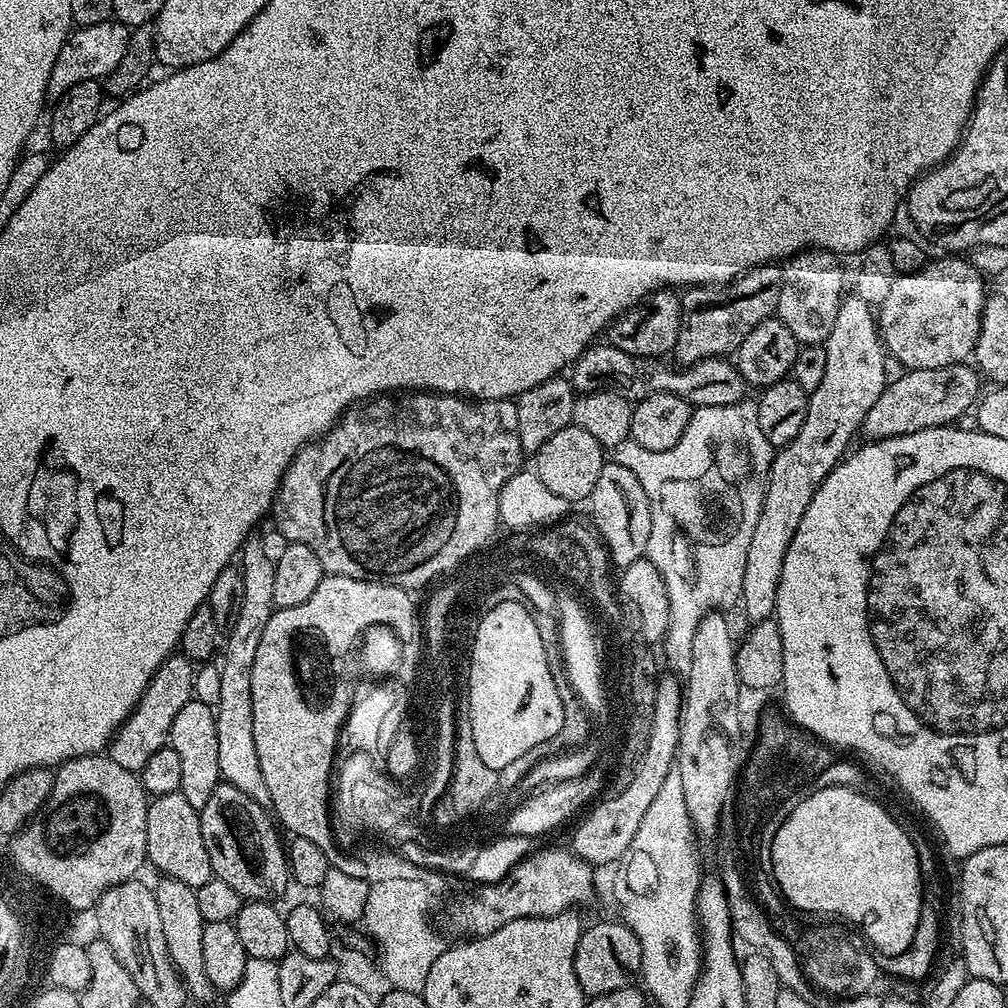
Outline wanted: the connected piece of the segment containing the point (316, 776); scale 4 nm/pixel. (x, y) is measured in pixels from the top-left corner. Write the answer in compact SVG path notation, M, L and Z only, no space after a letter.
M328 574L325 575L322 582L318 582L318 590L314 590L314 594L310 594L310 598L306 598L306 602L302 602L299 606L275 609L270 622L266 622L266 631L262 633L262 642L258 642L258 654L254 657L254 674L250 685L250 690L254 693L254 746L258 746L258 762L262 762L262 778L266 778L266 790L270 790L271 811L276 811L281 826L288 831L288 834L314 842L314 846L318 846L324 851L335 868L345 871L348 875L363 877L363 862L356 860L352 854L349 854L337 843L335 837L332 836L331 822L329 820L330 781L334 776L332 755L336 752L336 739L341 739L341 728L349 713L350 682L348 684L347 678L344 677L344 659L347 658L352 643L355 640L357 643L368 628L376 625L384 625L392 629L401 642L412 644L414 635L421 630L420 619L421 617L418 615L418 609L412 597L392 584L382 584L374 580L355 580L347 576Z

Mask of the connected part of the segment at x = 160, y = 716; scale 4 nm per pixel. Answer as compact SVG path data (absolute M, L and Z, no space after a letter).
M183 654L167 656L158 666L158 670L150 678L142 698L136 704L136 709L124 719L123 726L112 737L112 743L106 749L106 755L118 766L134 773L140 773L146 766L146 761L162 750L169 743L174 726L174 717L186 702L194 698L192 683L196 677L196 668L193 661Z

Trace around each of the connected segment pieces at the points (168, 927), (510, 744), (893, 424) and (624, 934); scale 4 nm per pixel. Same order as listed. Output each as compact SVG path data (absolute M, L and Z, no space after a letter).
M160 878L157 881L157 884L154 884L154 891L156 893L156 901L158 902L158 918L162 918L162 934L166 937L168 959L172 961L172 967L176 975L180 977L187 995L191 999L193 996L196 1000L208 1000L214 995L214 989L210 978L206 978L206 968L202 966L202 930L205 923L202 914L198 910L196 889L186 886L177 880Z
M520 600L503 603L502 607L486 616L478 630L476 668L472 671L472 721L476 723L478 752L484 754L489 764L508 765L514 758L534 750L538 742L546 742L562 730L564 707L558 690L554 690L553 669L546 662L542 638L538 634L536 616L522 608Z
M971 363L951 364L941 368L909 368L900 378L885 387L878 401L864 419L861 433L868 440L905 436L924 429L945 427L955 423L967 409L979 401L982 376Z
M604 920L583 929L576 943L574 974L585 997L610 994L619 988L629 987L631 976L635 977L642 962L642 946L636 933L623 922Z

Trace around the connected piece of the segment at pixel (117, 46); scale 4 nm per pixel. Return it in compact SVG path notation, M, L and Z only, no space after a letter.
M115 18L95 23L94 26L75 29L63 44L54 66L51 67L44 94L45 103L50 106L56 104L68 95L72 86L81 84L82 81L97 81L108 76L125 57L130 36L131 31Z

